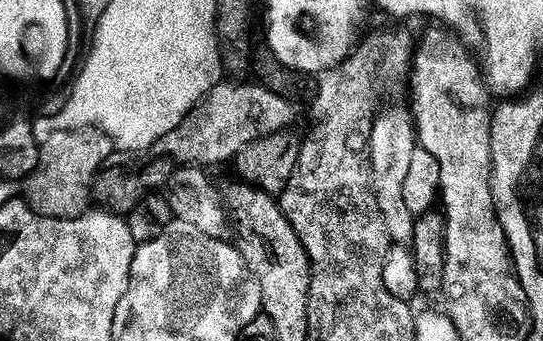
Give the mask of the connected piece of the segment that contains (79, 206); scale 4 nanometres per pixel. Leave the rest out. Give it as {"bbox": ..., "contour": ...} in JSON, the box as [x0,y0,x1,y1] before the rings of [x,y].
{"bbox":[25,127,113,219],"contour":[[[96,127],[54,131],[40,142],[37,169],[25,183],[27,202],[42,215],[58,219],[76,219],[92,206],[91,195],[93,199],[95,180],[110,160],[107,158],[110,157],[111,151],[113,152],[111,138]]]}

